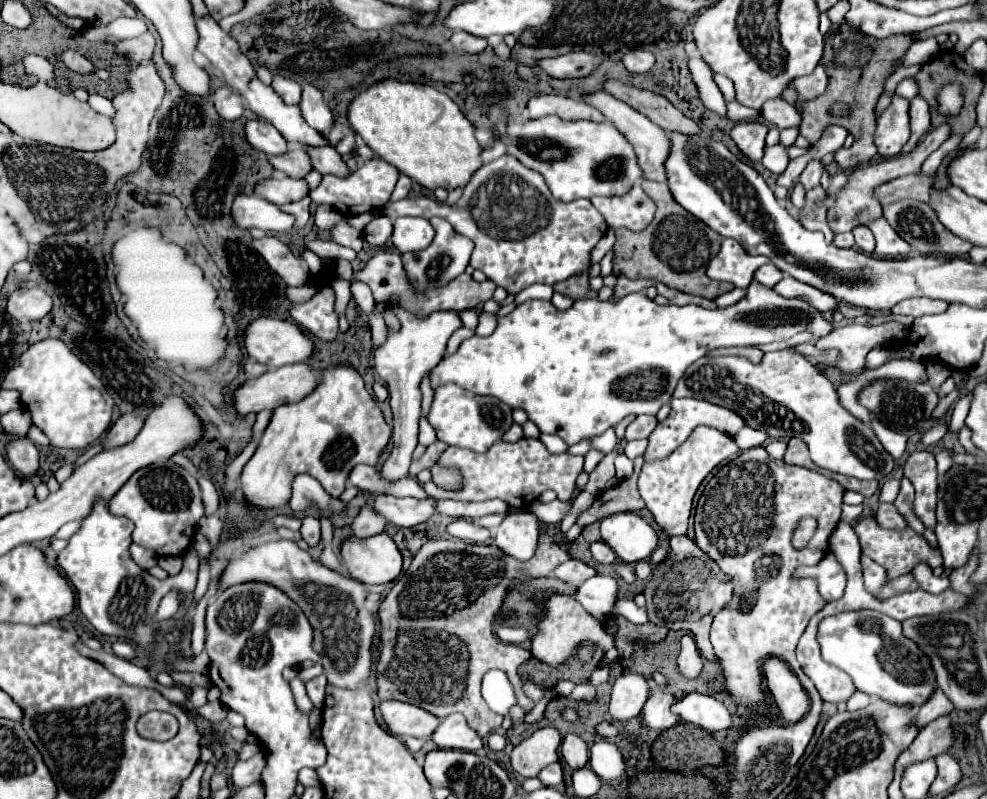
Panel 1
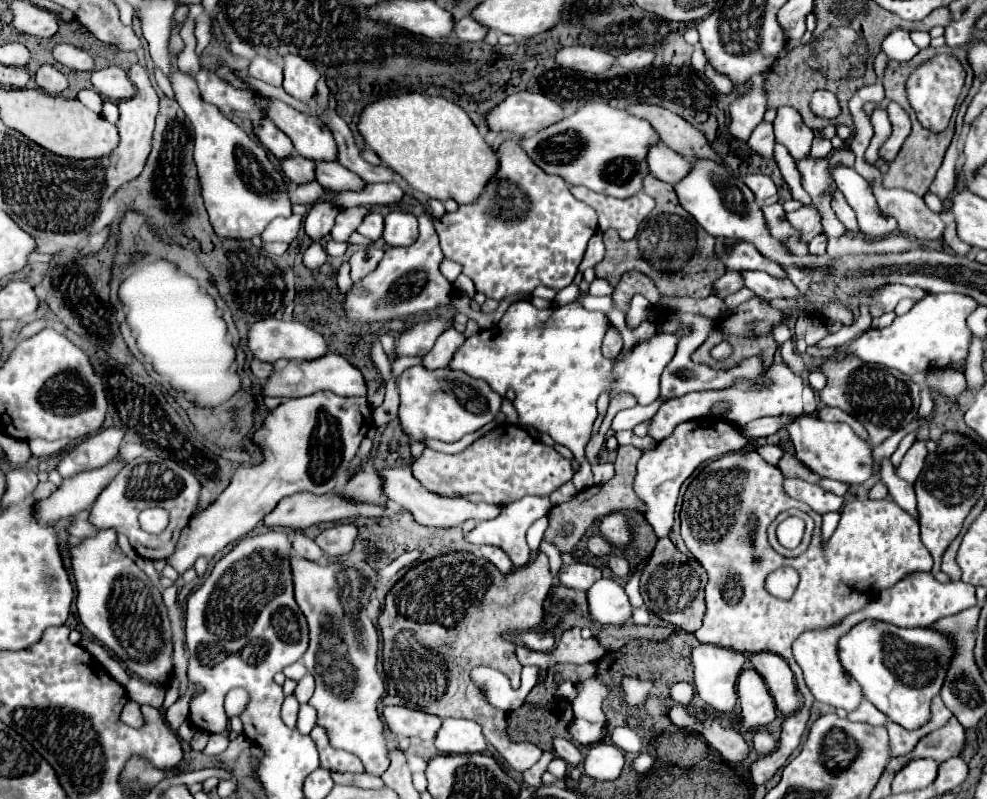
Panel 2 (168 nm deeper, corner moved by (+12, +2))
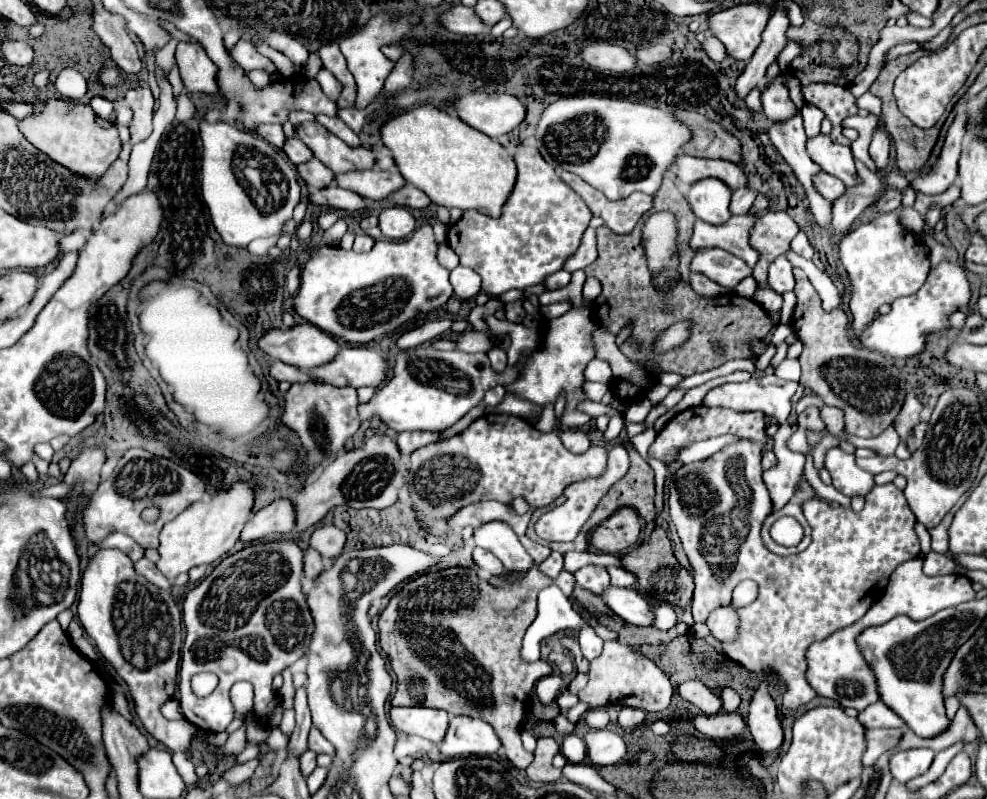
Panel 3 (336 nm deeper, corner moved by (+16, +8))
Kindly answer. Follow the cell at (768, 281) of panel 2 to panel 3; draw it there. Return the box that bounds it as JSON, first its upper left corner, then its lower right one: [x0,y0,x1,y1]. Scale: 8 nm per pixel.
[690,249,752,291]

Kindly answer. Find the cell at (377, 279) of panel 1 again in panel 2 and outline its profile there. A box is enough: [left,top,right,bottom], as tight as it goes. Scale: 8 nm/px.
[350,245,384,281]

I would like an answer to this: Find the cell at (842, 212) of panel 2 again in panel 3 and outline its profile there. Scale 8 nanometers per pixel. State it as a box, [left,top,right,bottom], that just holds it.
[812,171,844,201]

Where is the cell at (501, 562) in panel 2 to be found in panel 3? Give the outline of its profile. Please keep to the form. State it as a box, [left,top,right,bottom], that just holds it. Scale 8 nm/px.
[472,547,504,575]

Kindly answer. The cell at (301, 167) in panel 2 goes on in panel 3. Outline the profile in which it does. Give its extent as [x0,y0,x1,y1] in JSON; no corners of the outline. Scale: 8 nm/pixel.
[298,159,334,191]

